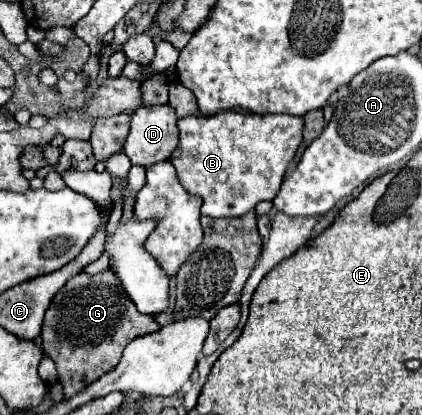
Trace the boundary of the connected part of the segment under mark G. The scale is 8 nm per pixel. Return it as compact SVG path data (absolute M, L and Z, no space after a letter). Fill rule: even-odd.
M104 270L96 276L80 272L58 292L52 300L42 328L44 352L50 356L58 368L58 382L64 386L64 398L72 398L84 390L90 382L98 380L106 372L114 370L122 358L126 344L138 336L156 332L160 326L152 316L140 314L126 292L120 288L120 282L110 270Z

